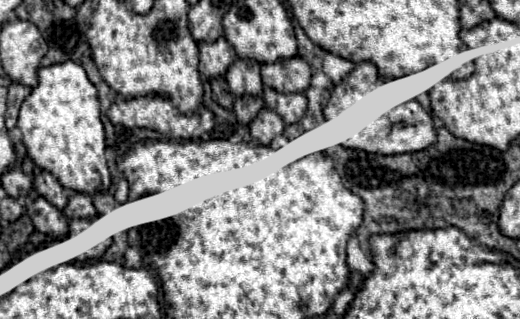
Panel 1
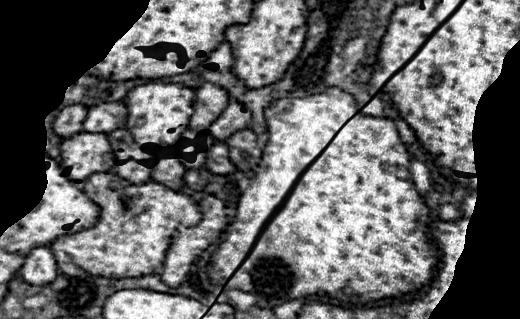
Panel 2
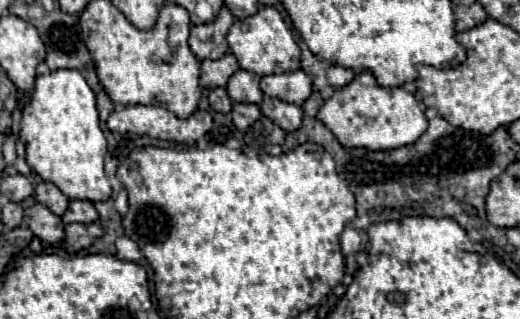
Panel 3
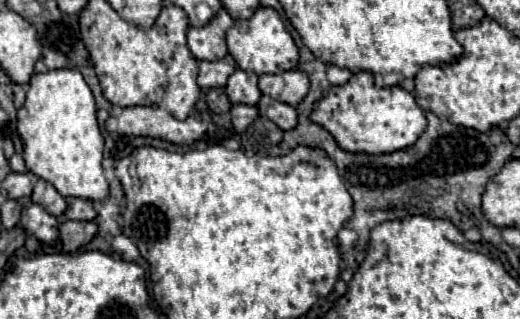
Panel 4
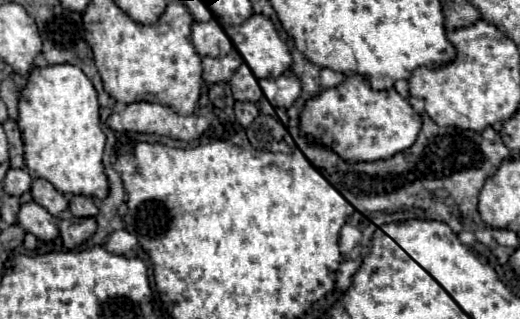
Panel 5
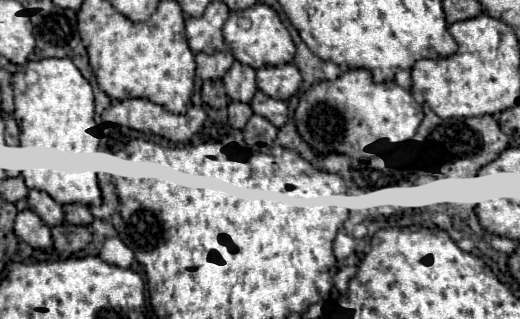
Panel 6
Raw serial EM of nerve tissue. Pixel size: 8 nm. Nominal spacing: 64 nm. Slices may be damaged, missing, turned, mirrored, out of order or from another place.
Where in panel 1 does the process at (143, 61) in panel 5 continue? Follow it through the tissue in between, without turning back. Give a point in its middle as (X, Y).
(133, 53)

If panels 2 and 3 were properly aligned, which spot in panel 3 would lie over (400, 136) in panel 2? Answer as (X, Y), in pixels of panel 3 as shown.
(334, 286)

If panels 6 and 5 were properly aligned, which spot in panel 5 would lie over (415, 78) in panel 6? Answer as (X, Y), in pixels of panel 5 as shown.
(411, 85)

